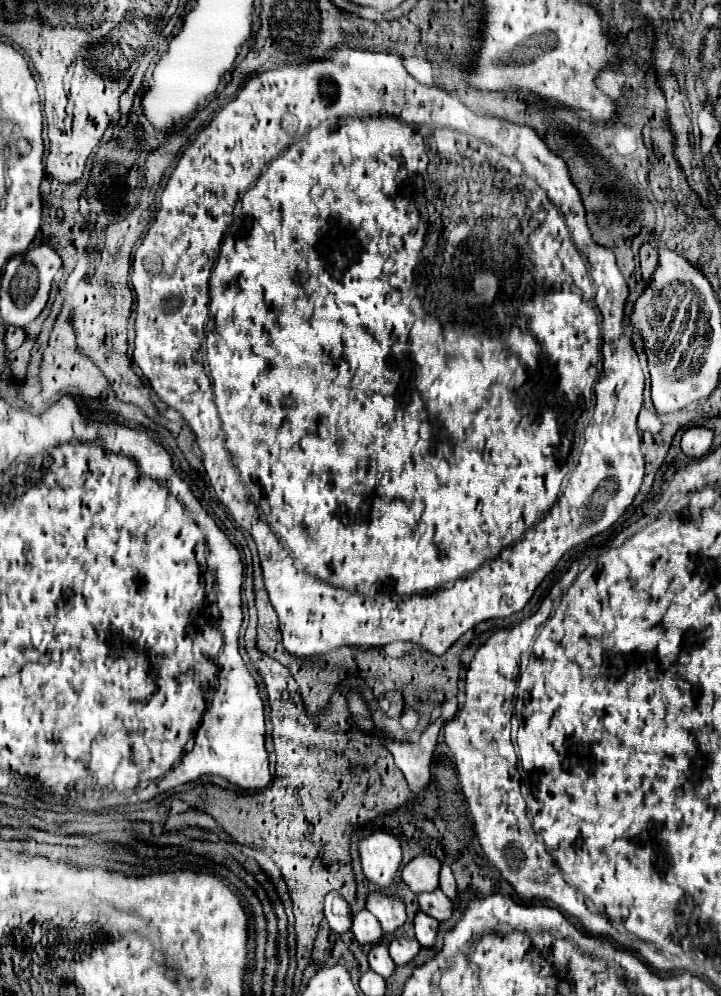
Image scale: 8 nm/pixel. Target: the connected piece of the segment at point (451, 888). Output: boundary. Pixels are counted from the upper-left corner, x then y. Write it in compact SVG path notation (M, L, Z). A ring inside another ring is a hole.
M447 863L441 865L441 873L439 873L439 889L449 897L449 899L455 899L455 893L457 893L457 885L455 885L455 877L453 877L453 871Z

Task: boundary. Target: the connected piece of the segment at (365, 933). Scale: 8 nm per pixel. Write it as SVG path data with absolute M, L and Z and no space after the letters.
M365 909L353 915L353 925L351 931L355 935L355 939L361 945L373 945L383 937L383 931L379 929L379 923L375 921L375 917L371 917L371 913L367 913Z

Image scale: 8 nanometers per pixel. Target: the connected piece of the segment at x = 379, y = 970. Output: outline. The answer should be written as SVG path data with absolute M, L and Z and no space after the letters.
M381 943L371 947L367 959L369 959L369 967L371 967L377 975L381 975L381 977L385 977L385 979L391 977L391 973L395 971L395 963L391 961L391 957L389 957L389 953L387 953L387 947L381 945Z

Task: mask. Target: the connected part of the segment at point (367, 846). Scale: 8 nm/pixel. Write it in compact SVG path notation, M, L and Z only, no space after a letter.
M375 831L357 845L363 873L379 887L391 887L401 863L399 839L387 831Z

